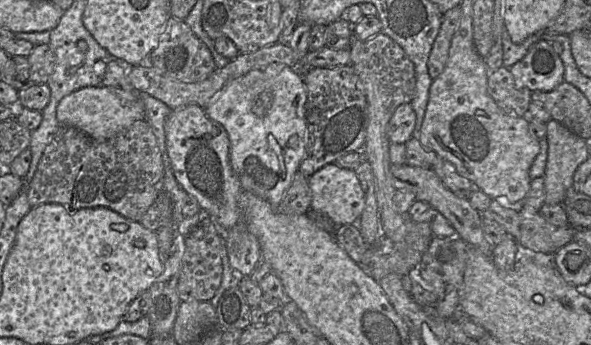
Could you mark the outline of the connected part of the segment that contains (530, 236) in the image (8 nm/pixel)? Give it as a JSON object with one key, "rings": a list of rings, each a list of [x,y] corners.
{"rings":[[[518,206],[520,214],[520,236],[518,244],[522,249],[554,254],[573,239],[575,228],[567,224],[556,226],[549,223],[539,211],[530,206]]]}

